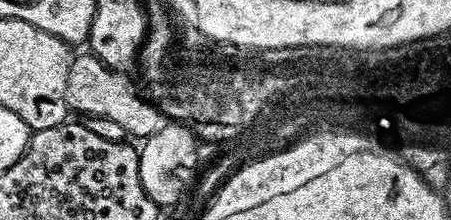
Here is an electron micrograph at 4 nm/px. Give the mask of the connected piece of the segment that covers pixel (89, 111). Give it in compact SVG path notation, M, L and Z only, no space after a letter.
M76 56L71 62L70 104L74 108L76 105L85 115L105 117L121 123L121 127L125 127L125 131L132 138L152 137L165 121L158 104L147 97L135 97L135 85L126 77L126 72L112 68L97 56L86 56Z

